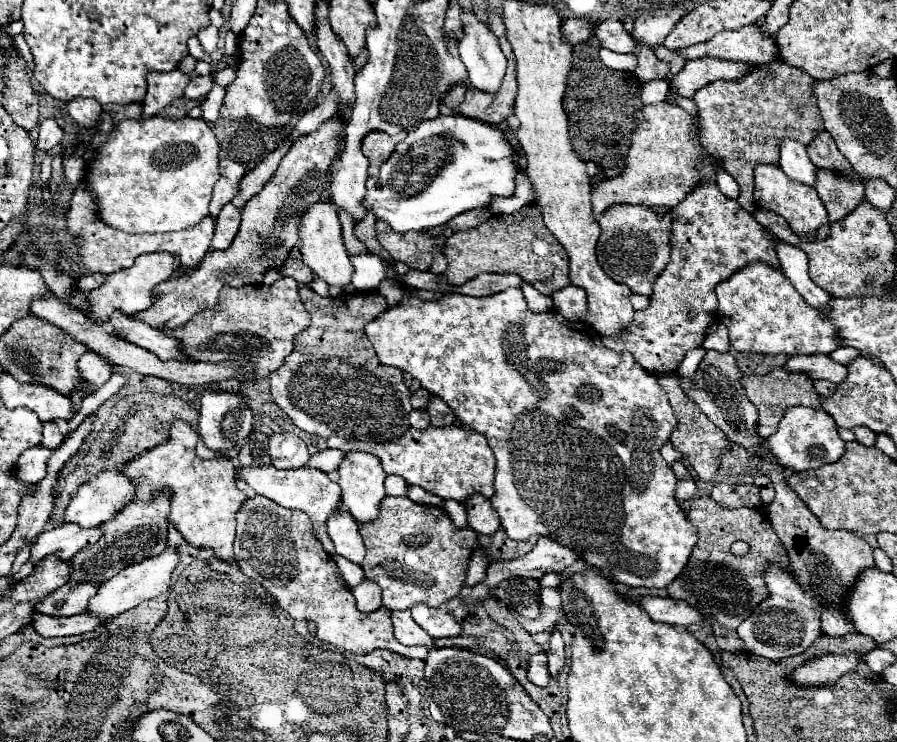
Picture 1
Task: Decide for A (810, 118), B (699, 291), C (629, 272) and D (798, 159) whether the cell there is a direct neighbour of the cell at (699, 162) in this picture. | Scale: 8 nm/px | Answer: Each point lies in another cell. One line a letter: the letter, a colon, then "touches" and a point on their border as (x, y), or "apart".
A: touches (700, 143)
B: touches (689, 191)
C: touches (628, 203)
D: apart

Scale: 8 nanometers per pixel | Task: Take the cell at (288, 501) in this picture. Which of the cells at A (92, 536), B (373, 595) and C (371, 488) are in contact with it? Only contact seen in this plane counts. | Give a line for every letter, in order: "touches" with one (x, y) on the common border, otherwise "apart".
A: apart
B: apart
C: touches (340, 488)

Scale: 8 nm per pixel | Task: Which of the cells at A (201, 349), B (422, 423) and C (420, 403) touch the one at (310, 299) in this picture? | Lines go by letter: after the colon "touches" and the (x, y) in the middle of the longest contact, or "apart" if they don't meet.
A: touches (298, 333)
B: touches (408, 419)
C: touches (410, 402)

